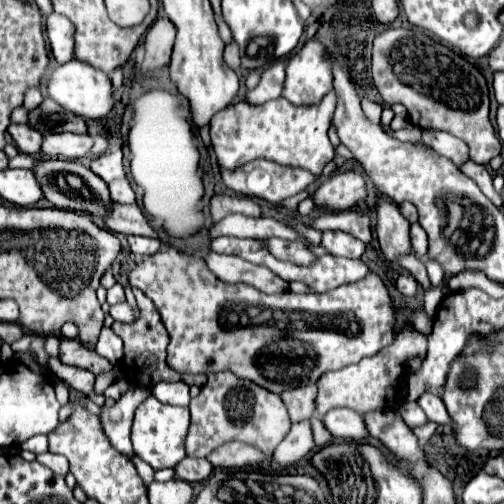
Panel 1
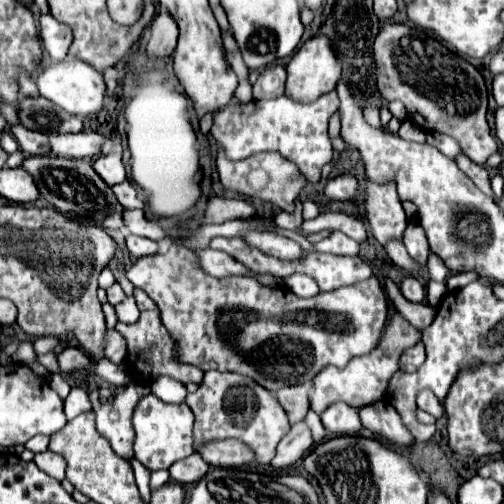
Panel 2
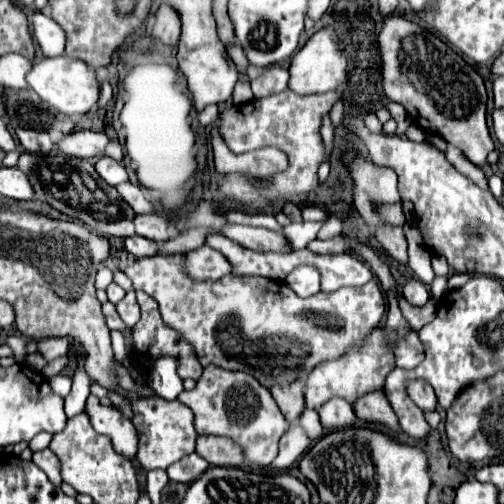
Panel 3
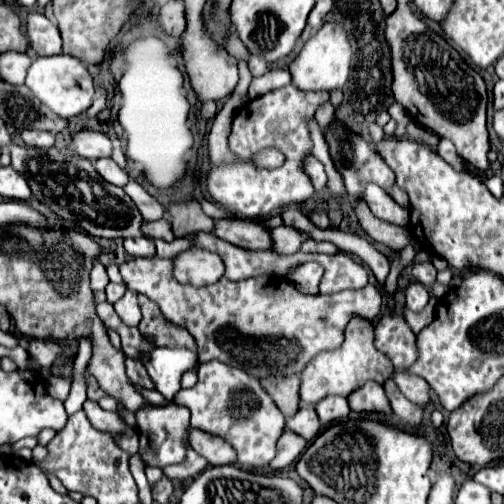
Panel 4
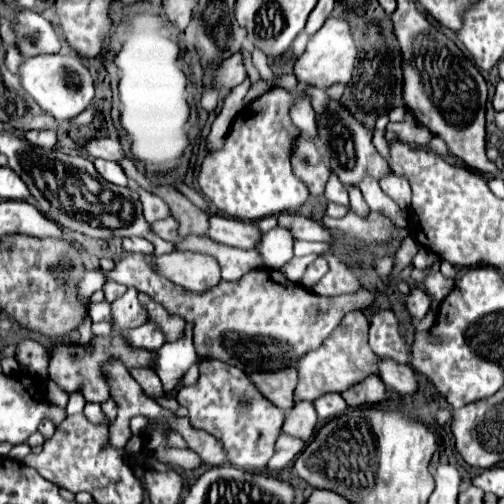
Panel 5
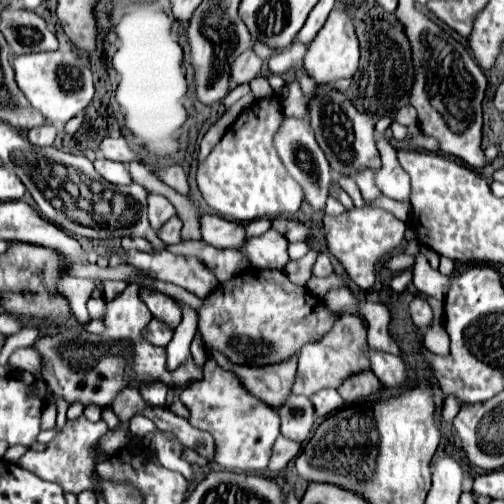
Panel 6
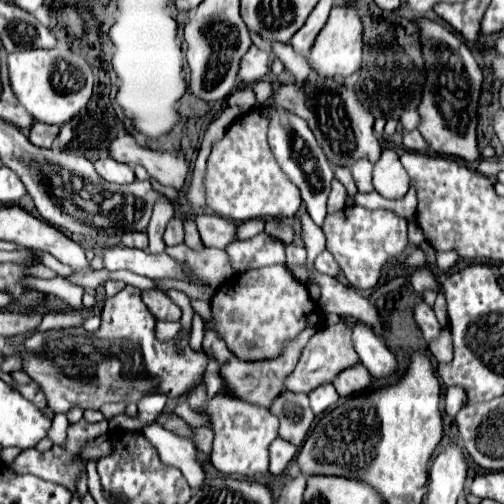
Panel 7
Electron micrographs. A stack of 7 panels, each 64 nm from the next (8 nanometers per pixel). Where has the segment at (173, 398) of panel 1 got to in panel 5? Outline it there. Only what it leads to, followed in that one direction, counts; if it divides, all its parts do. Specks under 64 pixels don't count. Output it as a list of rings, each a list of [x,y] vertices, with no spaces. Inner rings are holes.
[[[192,322],[186,324],[184,336],[176,342],[168,342],[158,350],[158,360],[154,372],[160,376],[162,386],[166,392],[174,390],[182,374],[194,364],[196,360],[196,350],[192,346]]]

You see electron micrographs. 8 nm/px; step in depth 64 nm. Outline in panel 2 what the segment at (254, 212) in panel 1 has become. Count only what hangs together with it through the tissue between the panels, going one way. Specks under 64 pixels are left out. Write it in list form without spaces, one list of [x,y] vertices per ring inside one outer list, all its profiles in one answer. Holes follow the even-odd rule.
[[[212,198],[206,206],[202,222],[206,224],[224,224],[234,218],[250,218],[254,216],[254,206],[244,200],[228,200],[228,198]]]

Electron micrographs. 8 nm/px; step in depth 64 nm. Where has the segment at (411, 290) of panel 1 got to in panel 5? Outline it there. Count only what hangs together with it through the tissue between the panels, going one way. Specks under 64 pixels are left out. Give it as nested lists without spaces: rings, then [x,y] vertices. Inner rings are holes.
[[[414,288],[410,292],[410,298],[408,298],[406,306],[408,306],[408,312],[412,314],[412,318],[422,320],[428,314],[428,310],[430,310],[430,298],[428,298],[428,294],[424,290]]]

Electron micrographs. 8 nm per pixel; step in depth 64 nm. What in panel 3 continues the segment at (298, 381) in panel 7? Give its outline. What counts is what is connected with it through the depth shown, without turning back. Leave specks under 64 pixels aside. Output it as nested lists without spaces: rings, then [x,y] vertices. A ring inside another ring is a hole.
[[[374,328],[372,334],[368,336],[368,340],[364,340],[364,344],[360,346],[352,346],[348,348],[348,352],[338,358],[338,360],[330,360],[330,362],[320,362],[318,366],[314,366],[314,370],[308,374],[306,378],[306,386],[304,386],[304,400],[308,408],[318,408],[320,404],[324,404],[324,400],[330,400],[332,396],[344,398],[350,404],[356,400],[356,396],[374,390],[374,388],[382,388],[386,376],[396,368],[394,366],[394,354],[392,354],[392,346],[384,340],[384,334],[380,328]]]

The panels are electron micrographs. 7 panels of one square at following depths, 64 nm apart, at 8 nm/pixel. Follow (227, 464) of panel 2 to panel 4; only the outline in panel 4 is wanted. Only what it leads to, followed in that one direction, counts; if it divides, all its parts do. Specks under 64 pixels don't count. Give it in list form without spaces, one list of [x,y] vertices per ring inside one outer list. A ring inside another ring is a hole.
[[[188,428],[188,442],[196,454],[208,460],[210,466],[224,466],[236,462],[236,452],[232,452],[230,444],[226,440],[220,440],[220,436]]]

